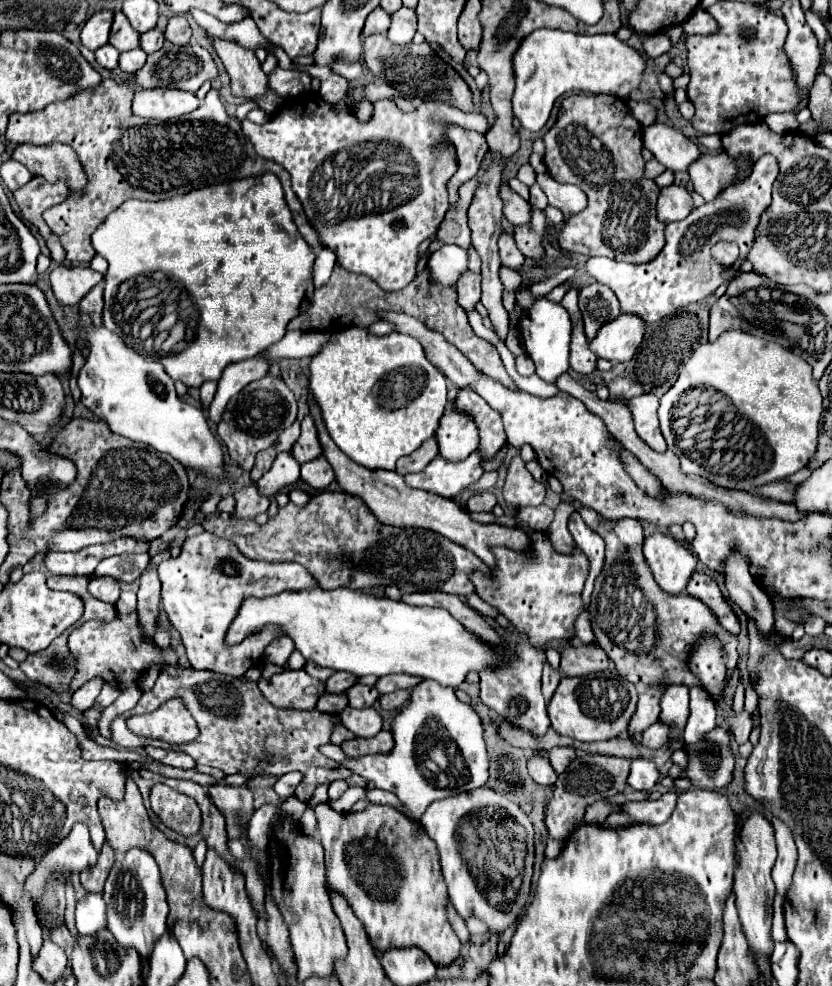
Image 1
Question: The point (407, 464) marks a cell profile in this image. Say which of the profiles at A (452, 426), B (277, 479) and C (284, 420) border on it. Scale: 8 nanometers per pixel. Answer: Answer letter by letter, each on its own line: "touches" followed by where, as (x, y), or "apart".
A: touches (436, 444)
B: apart
C: apart

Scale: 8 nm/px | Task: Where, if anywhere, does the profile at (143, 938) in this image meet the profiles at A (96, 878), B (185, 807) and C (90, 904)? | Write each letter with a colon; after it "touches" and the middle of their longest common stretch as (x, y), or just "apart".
A: touches (108, 873)
B: apart
C: touches (107, 909)

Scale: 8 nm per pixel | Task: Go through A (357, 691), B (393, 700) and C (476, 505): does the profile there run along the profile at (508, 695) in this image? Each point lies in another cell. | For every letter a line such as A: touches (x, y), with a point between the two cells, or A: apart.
A: apart
B: apart
C: apart

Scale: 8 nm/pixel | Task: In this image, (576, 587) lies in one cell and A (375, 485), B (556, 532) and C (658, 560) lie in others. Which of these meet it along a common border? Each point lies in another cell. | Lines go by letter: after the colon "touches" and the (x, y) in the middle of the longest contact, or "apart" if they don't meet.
A: touches (512, 549)
B: touches (555, 548)
C: apart

